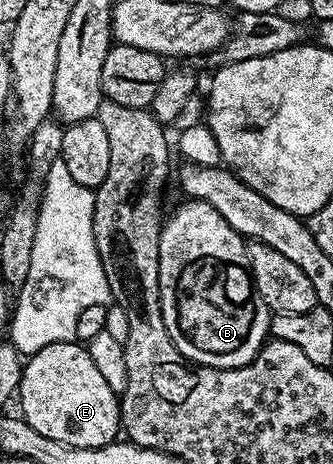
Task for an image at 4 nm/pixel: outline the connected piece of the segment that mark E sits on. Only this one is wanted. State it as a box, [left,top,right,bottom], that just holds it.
[17,341,120,447]

